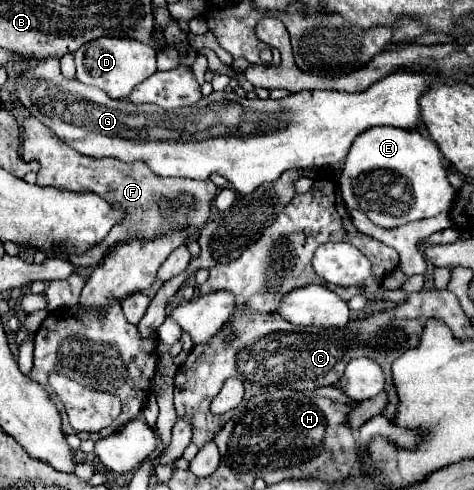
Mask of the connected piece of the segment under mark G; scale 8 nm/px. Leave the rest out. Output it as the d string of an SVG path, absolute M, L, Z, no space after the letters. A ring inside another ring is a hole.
M56 58L36 62L36 66L18 74L16 98L26 106L32 116L46 124L60 140L86 156L114 156L122 162L144 160L150 170L158 176L186 176L206 180L212 172L218 172L230 180L230 184L240 194L250 194L258 186L274 182L282 172L292 168L320 168L342 162L356 134L372 126L394 126L402 130L416 130L420 122L420 98L442 80L432 68L396 68L386 78L374 82L368 90L362 92L334 92L334 90L304 90L290 94L280 100L250 100L238 96L232 90L212 92L208 98L202 98L198 104L178 110L162 110L154 104L132 104L128 100L112 100L106 92L92 86L82 86L78 80L66 82L60 74L60 64ZM202 108L226 108L230 118L224 116L214 120L210 126L202 126Z

